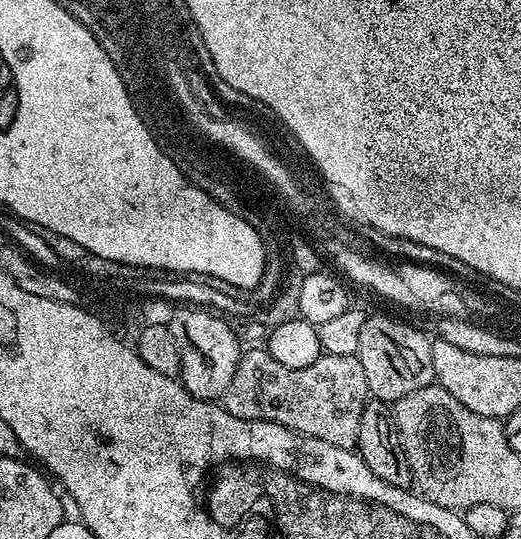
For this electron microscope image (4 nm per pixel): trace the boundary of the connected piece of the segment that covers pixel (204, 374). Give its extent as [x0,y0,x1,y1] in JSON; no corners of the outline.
[167,305,242,401]

